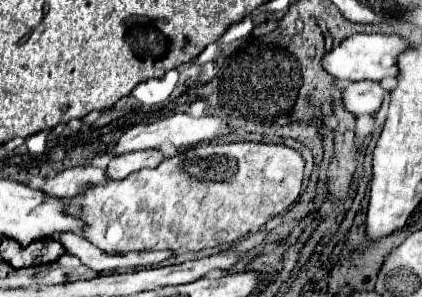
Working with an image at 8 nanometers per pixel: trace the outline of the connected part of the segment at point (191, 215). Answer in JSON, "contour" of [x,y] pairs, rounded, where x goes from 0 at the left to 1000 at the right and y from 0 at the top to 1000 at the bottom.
{"contour":[[[474,481],[469,495],[450,495],[436,515],[422,515],[412,529],[403,529],[393,549],[379,549],[365,569],[336,569],[322,576],[318,589],[303,589],[299,603],[284,609],[256,609],[251,623],[232,623],[209,636],[199,657],[166,670],[166,724],[199,724],[194,737],[204,737],[204,778],[194,778],[204,791],[204,805],[213,805],[227,832],[237,832],[242,845],[261,845],[261,852],[303,852],[303,845],[346,845],[346,838],[408,838],[417,852],[436,852],[436,845],[474,845],[488,832],[517,832],[517,825],[536,825],[536,818],[555,818],[592,785],[616,778],[630,744],[640,744],[645,731],[682,710],[692,697],[692,684],[701,684],[701,670],[711,663],[711,636],[716,636],[716,603],[720,603],[720,535],[706,508],[678,495],[678,488],[635,488],[635,481]]]}

